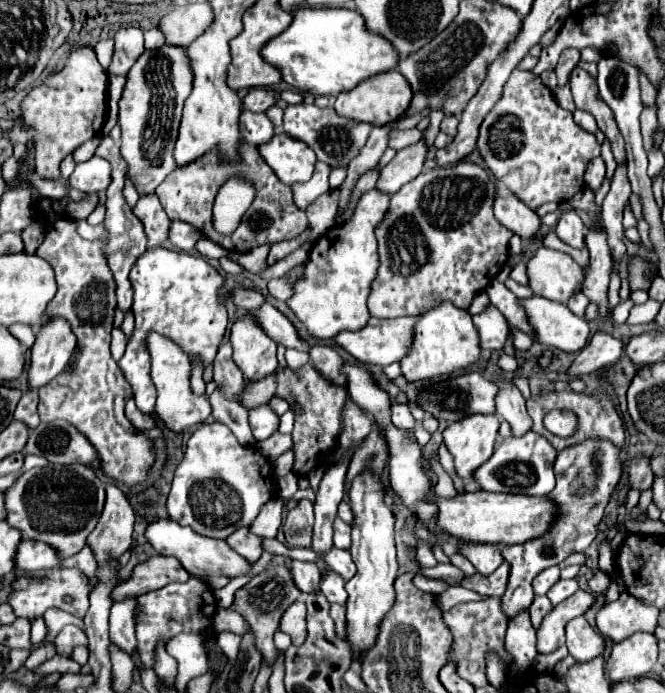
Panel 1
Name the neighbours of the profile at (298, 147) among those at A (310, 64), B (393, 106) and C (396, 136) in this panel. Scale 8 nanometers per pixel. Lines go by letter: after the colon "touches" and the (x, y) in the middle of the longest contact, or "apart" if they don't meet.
A: apart
B: apart
C: apart

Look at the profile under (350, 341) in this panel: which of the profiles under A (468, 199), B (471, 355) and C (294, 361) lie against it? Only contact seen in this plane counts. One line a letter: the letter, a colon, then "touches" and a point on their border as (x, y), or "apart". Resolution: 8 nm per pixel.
A: touches (392, 317)
B: touches (411, 339)
C: apart

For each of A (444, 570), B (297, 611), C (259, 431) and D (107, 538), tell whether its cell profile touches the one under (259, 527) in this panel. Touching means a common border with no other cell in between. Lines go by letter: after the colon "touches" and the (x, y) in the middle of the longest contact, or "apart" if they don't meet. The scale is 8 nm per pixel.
A: apart
B: apart
C: apart
D: apart

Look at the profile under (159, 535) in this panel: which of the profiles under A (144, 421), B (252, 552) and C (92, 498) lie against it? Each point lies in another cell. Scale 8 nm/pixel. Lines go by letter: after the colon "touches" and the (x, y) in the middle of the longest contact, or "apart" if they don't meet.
A: apart
B: touches (237, 551)
C: apart

